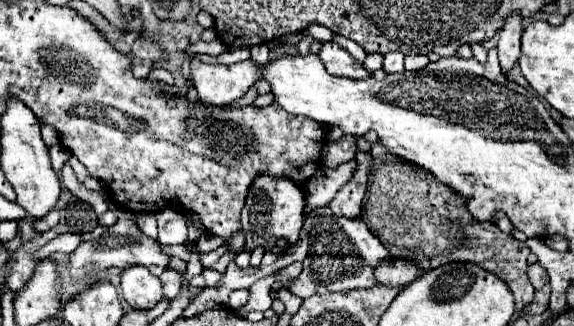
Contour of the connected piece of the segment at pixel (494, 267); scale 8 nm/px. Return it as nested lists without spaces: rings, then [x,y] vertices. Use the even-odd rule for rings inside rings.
[[[380,142],[372,144],[370,152],[374,166],[368,174],[368,200],[364,196],[362,220],[392,256],[412,258],[424,272],[448,262],[472,262],[508,284],[518,310],[534,298],[534,288],[526,274],[526,256],[530,254],[526,242],[514,240],[490,222],[474,220],[464,206],[464,198],[450,186],[444,186],[424,168],[392,156]]]

